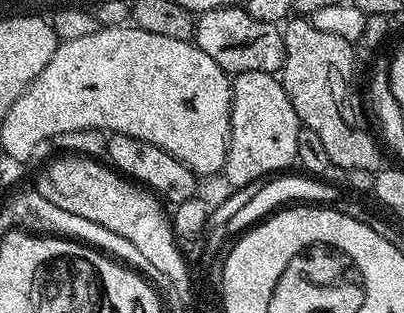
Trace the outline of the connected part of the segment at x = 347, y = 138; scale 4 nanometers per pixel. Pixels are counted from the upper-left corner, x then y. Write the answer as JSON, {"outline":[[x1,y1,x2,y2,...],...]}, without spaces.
{"outline":[[309,19,298,20,302,21,291,20,282,34,286,61,280,70,280,80,299,122,316,131,328,150,331,166,339,165,343,171,359,169,377,173,384,165,384,149,372,125,370,130,366,122,364,97,358,94,358,77,354,74,355,46,340,39,340,35,319,31]]}

